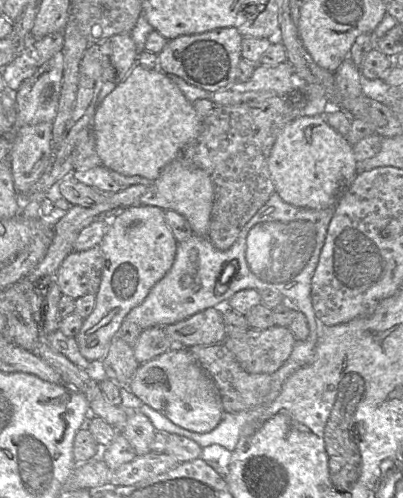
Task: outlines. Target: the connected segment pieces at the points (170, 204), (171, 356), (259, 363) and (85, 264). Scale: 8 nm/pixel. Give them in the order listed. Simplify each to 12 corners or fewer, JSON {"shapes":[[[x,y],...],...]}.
{"shapes":[[[179,156],[136,205],[176,211],[208,236],[214,187]],[[188,349],[140,364],[128,389],[175,425],[210,432],[224,413]],[[287,327],[250,328],[222,343],[246,372],[271,375],[296,340]],[[99,245],[71,252],[55,279],[74,300],[99,290]]]}

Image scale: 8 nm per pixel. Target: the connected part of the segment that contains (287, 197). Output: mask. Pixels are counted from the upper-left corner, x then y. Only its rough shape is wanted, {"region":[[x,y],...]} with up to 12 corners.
{"region":[[325,115],[293,119],[269,171],[286,203],[336,207],[357,177]]}

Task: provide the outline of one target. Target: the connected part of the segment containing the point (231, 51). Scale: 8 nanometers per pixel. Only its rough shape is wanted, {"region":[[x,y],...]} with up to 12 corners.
{"region":[[235,27],[179,36],[158,69],[206,91],[237,80]]}

